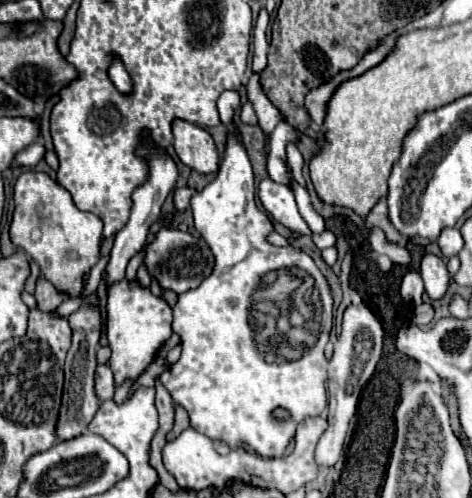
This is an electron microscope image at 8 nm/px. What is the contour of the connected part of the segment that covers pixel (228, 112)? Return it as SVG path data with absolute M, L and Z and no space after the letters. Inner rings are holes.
M226 90L222 92L222 96L218 98L218 112L222 118L222 124L228 124L230 118L234 116L234 110L240 106L240 96L234 90Z

